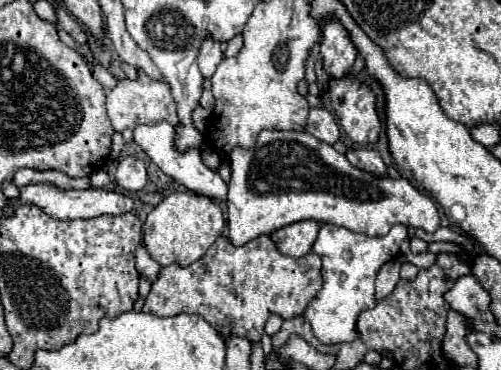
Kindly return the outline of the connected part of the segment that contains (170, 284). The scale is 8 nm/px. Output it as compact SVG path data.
M220 235L208 253L192 265L166 265L152 281L152 289L142 311L158 317L178 313L202 315L224 339L246 337L258 343L264 335L264 325L270 315L292 319L302 315L310 299L322 289L322 259L308 253L304 257L286 257L278 251L270 235L260 235L242 247Z

